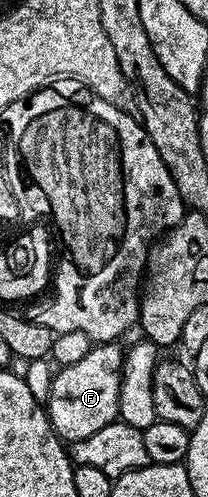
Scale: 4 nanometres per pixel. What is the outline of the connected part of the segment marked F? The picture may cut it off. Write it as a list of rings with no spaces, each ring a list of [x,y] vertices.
[[[118,342],[96,343],[73,365],[59,367],[45,395],[45,410],[55,434],[64,441],[93,437],[97,429],[119,419],[119,394],[123,380],[124,348]]]

